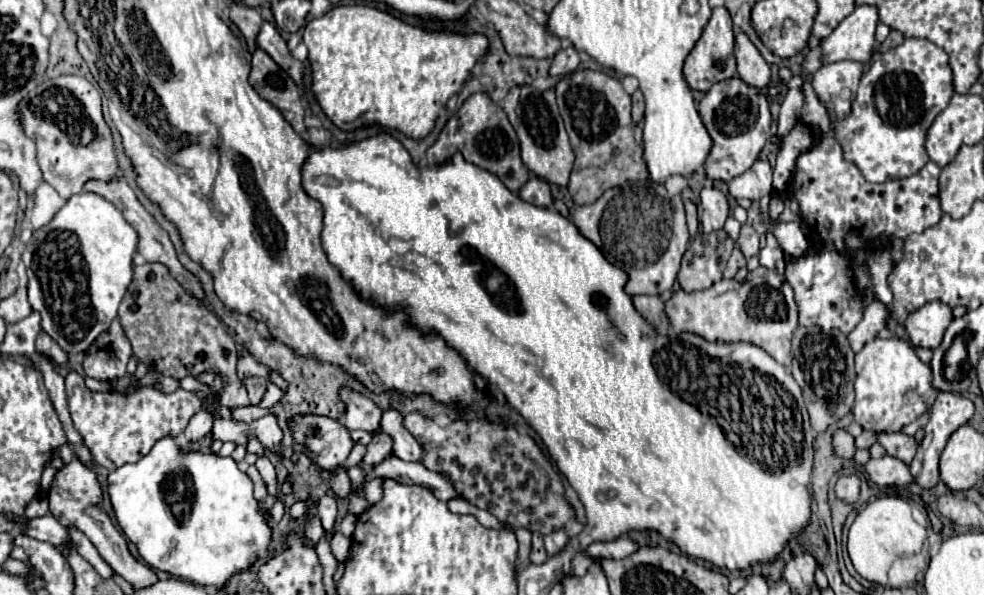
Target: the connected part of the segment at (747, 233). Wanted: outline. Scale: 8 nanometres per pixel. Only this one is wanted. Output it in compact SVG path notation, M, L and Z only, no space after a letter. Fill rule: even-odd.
M743 225L741 227L739 247L741 247L741 251L743 251L745 257L759 255L759 251L761 251L761 237L759 237L759 233L751 225Z

